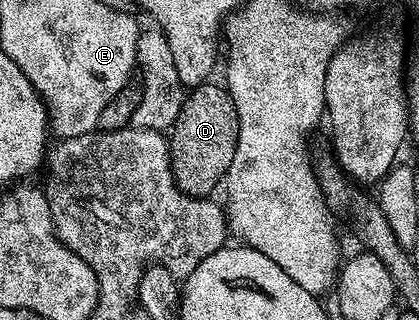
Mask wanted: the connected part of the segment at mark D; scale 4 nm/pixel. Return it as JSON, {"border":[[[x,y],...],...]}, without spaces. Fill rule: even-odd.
{"border":[[[205,82],[197,88],[191,89],[185,95],[184,105],[178,118],[172,123],[168,149],[172,159],[172,172],[176,175],[176,184],[187,196],[213,195],[216,187],[225,183],[230,162],[234,162],[234,150],[238,150],[238,110],[234,106],[234,98],[229,94],[227,87],[220,88],[213,82]]]}

